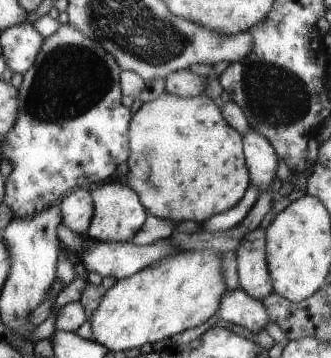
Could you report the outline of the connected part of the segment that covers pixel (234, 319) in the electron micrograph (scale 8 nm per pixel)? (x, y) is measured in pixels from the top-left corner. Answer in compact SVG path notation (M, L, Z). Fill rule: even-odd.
M241 288L235 289L235 291L227 290L222 297L222 309L219 317L229 323L246 327L255 335L265 330L270 321L270 315L262 301L251 297L246 290Z

